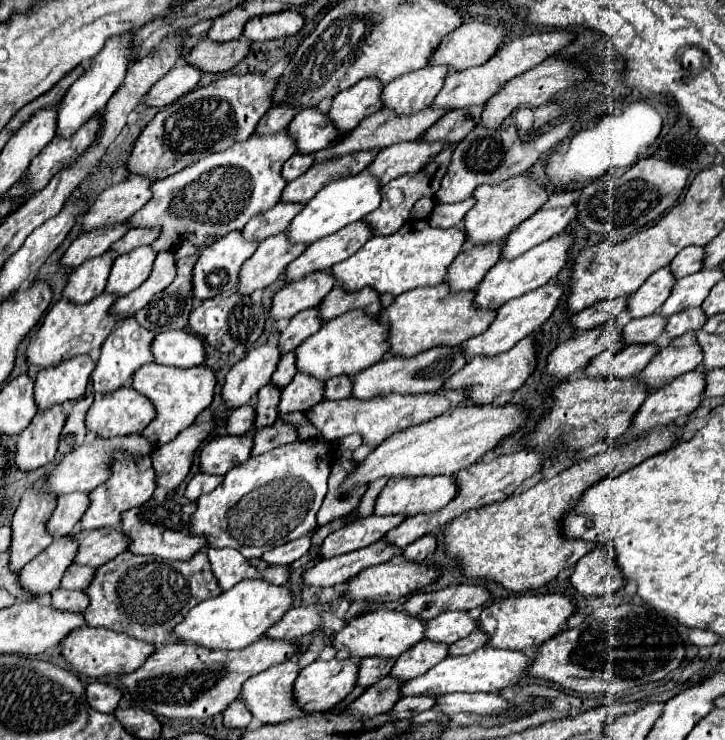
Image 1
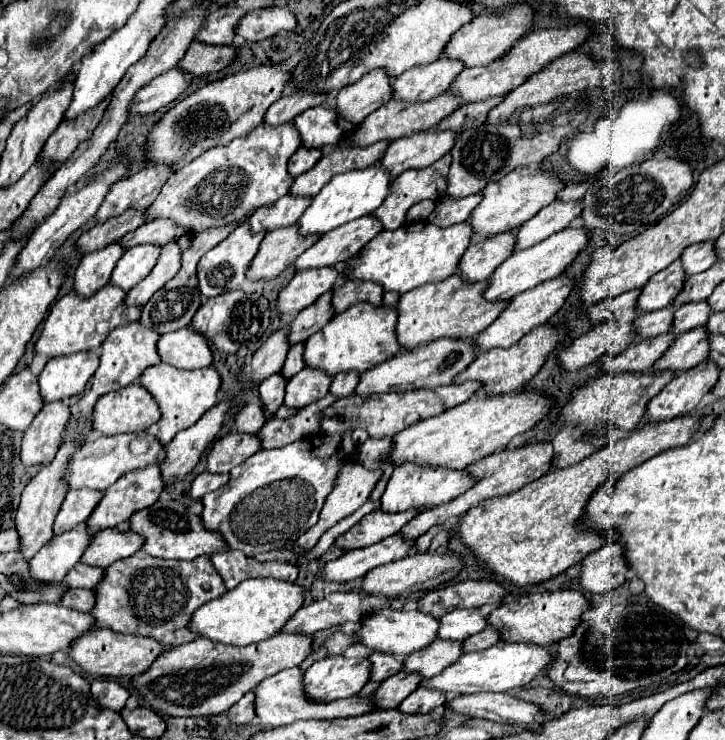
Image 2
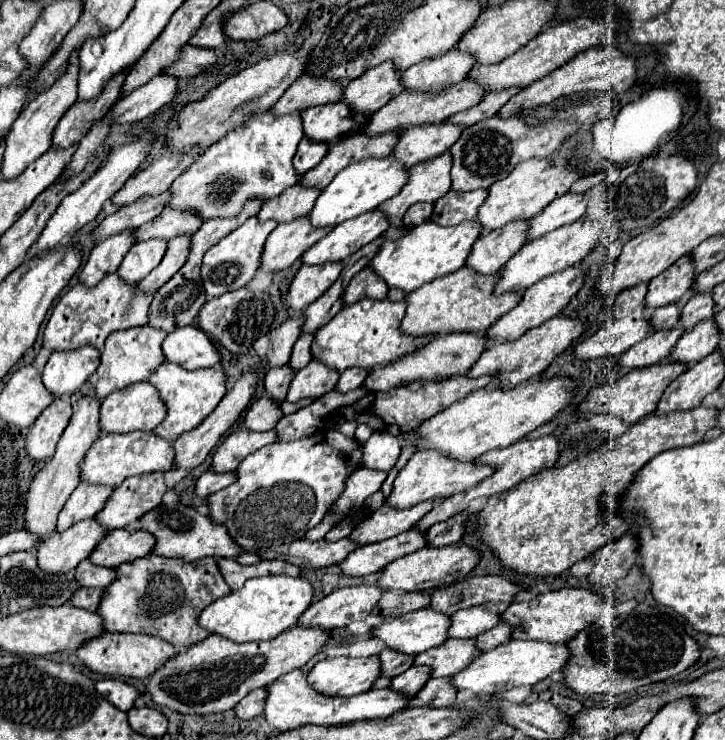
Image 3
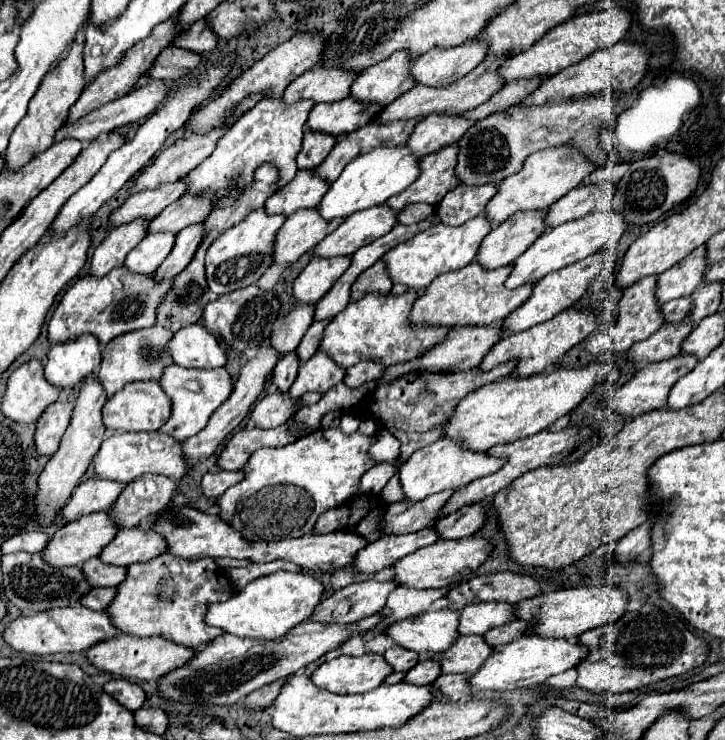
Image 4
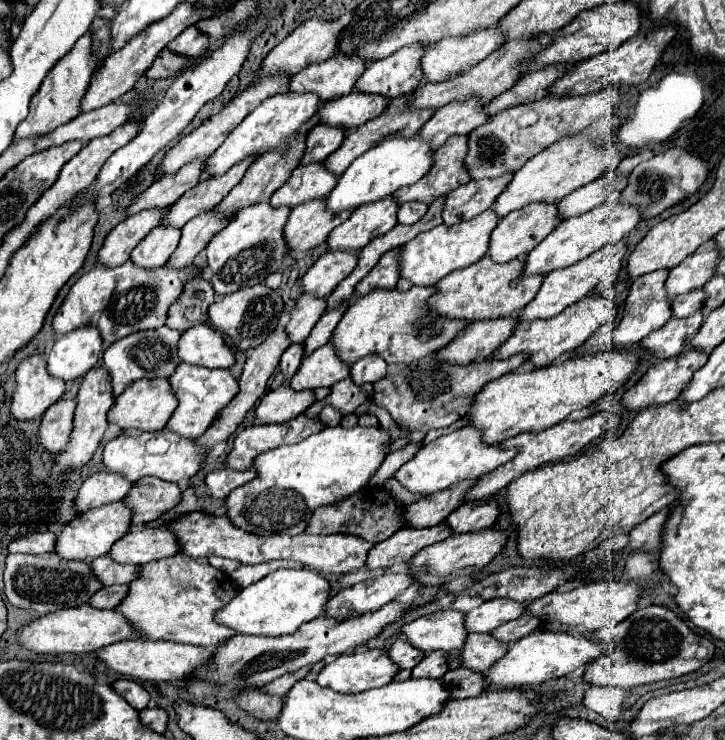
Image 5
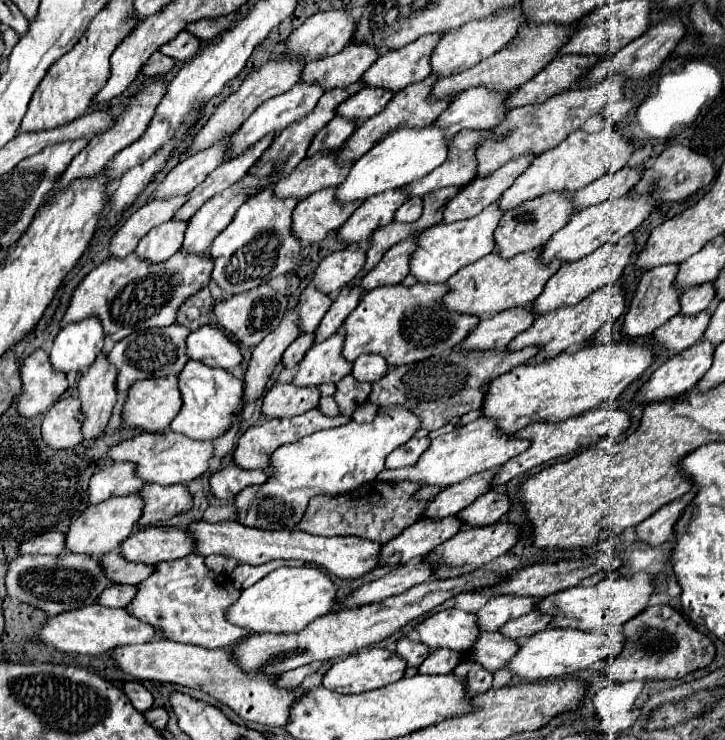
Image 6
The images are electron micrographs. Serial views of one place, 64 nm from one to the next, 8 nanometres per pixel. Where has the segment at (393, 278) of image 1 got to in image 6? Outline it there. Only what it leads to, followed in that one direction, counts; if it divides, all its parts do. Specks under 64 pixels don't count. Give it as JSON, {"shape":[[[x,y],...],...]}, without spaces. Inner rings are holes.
{"shape":[[[498,204],[488,206],[484,212],[480,212],[474,218],[452,222],[452,224],[436,224],[416,238],[416,248],[410,254],[410,274],[416,276],[418,282],[446,282],[454,272],[460,268],[480,260],[482,256],[494,252],[494,230],[502,218],[502,212]]]}

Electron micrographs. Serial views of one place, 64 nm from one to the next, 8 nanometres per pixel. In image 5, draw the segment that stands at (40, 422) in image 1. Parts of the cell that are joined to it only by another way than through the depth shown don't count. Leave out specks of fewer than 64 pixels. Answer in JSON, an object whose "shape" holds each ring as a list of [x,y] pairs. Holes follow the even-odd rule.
{"shape":[[[60,398],[44,412],[40,422],[40,434],[38,434],[44,450],[60,452],[66,446],[72,432],[74,408],[76,408],[74,400]]]}

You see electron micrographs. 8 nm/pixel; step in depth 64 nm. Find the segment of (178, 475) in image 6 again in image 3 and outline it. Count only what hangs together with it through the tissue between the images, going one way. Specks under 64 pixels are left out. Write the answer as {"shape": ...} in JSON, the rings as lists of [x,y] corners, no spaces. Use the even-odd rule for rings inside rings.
{"shape":[[[152,432],[100,434],[80,462],[80,480],[88,484],[116,486],[122,484],[122,480],[128,476],[144,472],[166,472],[172,468],[172,460],[174,460],[172,446]]]}

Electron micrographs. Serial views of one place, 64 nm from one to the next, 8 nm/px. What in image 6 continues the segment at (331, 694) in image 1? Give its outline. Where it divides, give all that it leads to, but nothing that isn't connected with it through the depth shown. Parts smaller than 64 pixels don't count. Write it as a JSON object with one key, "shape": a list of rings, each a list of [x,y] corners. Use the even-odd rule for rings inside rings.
{"shape":[[[364,648],[344,660],[338,660],[332,664],[332,668],[324,674],[322,678],[322,686],[340,694],[360,694],[360,692],[368,692],[386,684],[392,684],[396,680],[402,678],[406,670],[404,660],[400,660],[394,652],[386,650],[386,648]]]}

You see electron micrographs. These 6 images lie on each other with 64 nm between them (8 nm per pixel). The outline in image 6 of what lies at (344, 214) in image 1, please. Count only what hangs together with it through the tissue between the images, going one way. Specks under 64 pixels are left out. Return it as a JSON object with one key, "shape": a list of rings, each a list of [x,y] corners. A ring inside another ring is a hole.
{"shape":[[[436,126],[416,130],[398,128],[352,164],[350,174],[336,188],[336,202],[348,204],[356,200],[368,200],[386,190],[396,190],[410,184],[412,180],[420,180],[446,160],[446,152],[448,152],[448,140],[444,138],[444,132],[440,128]]]}

